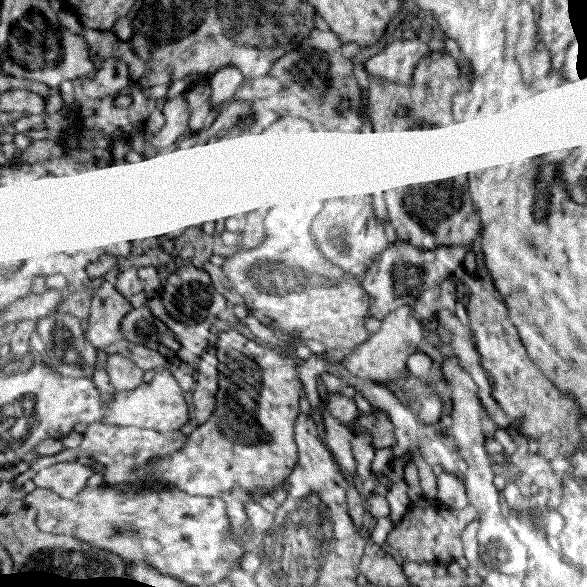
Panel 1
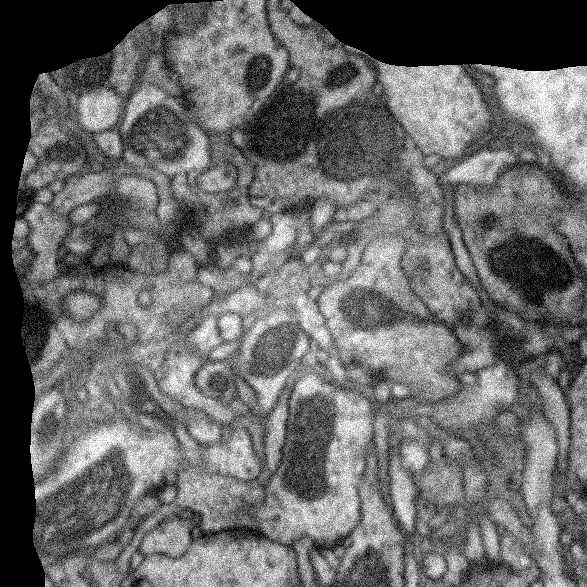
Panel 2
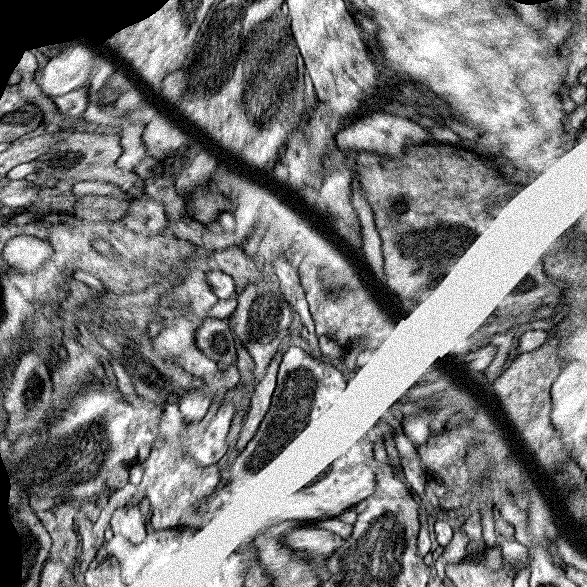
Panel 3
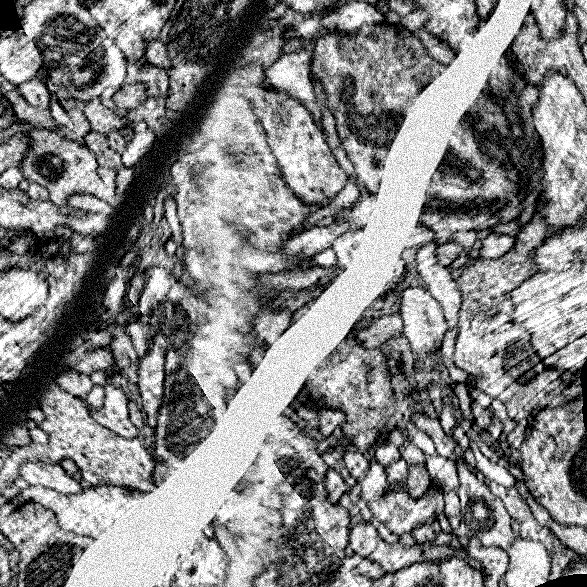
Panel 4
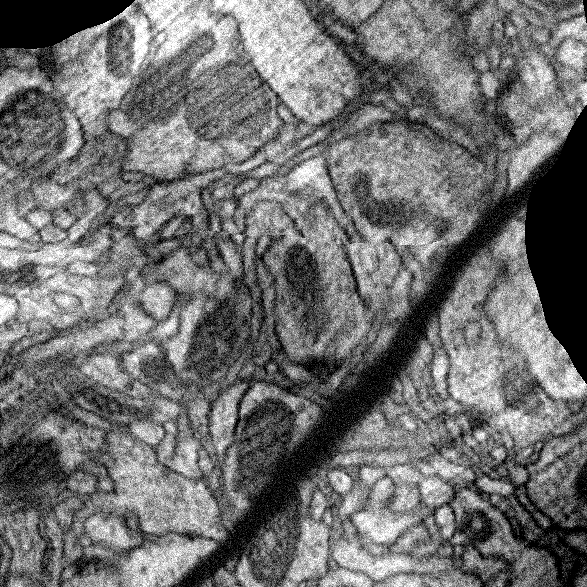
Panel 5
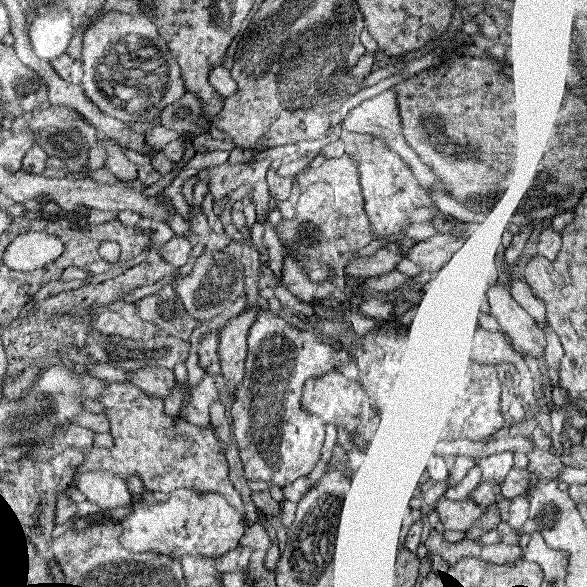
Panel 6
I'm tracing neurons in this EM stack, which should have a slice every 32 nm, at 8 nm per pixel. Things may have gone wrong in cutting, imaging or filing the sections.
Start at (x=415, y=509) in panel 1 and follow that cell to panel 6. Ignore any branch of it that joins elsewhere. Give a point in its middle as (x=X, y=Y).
(x=463, y=515)

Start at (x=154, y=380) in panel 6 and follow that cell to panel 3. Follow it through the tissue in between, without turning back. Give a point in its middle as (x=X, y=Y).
(x=196, y=405)

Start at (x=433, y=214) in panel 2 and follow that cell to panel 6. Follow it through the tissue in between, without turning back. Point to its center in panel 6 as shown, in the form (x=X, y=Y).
(x=379, y=116)

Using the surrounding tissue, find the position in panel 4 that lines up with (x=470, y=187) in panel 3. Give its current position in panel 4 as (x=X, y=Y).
(x=403, y=65)

